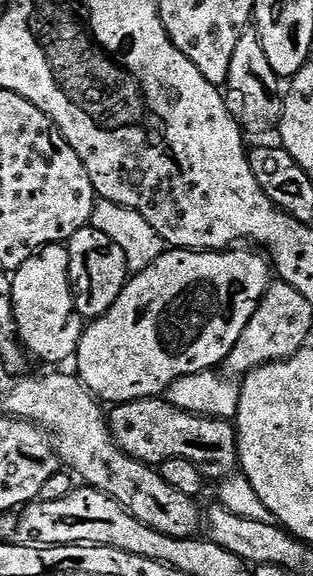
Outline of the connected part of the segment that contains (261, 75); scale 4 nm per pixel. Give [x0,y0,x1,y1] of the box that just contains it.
[225,30,284,133]

